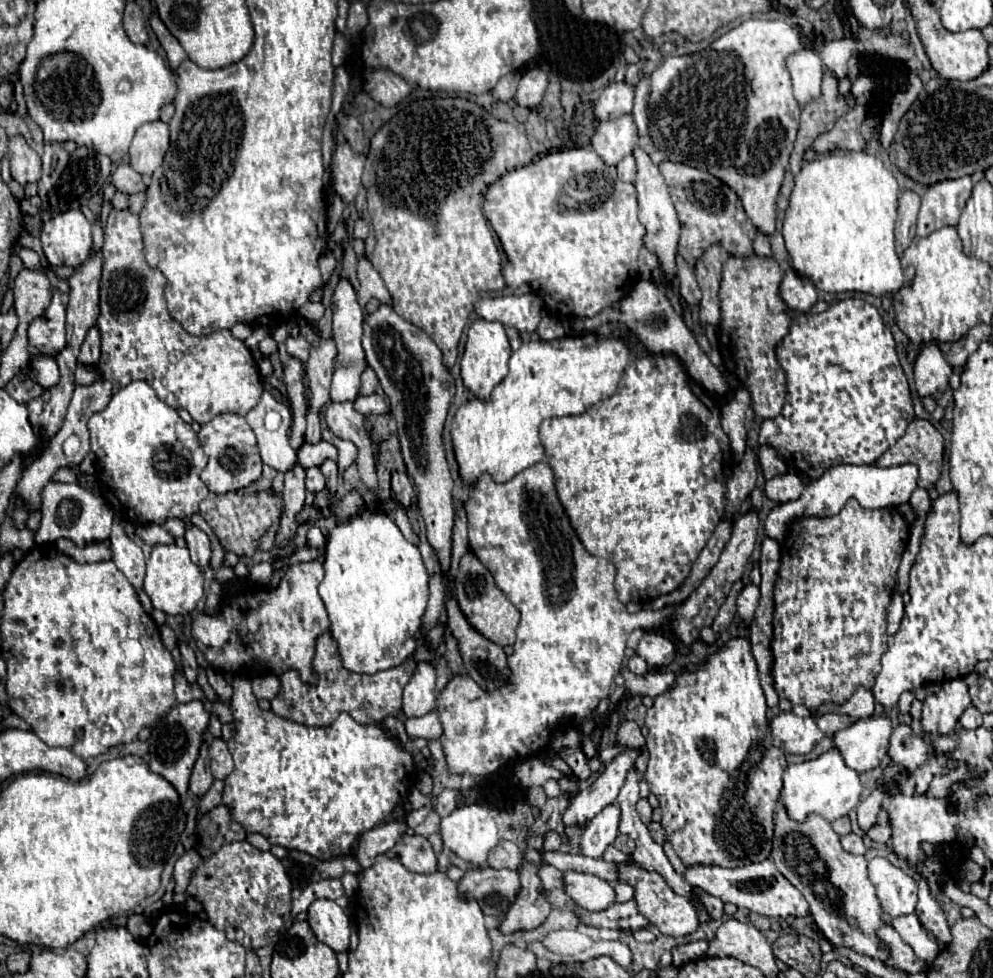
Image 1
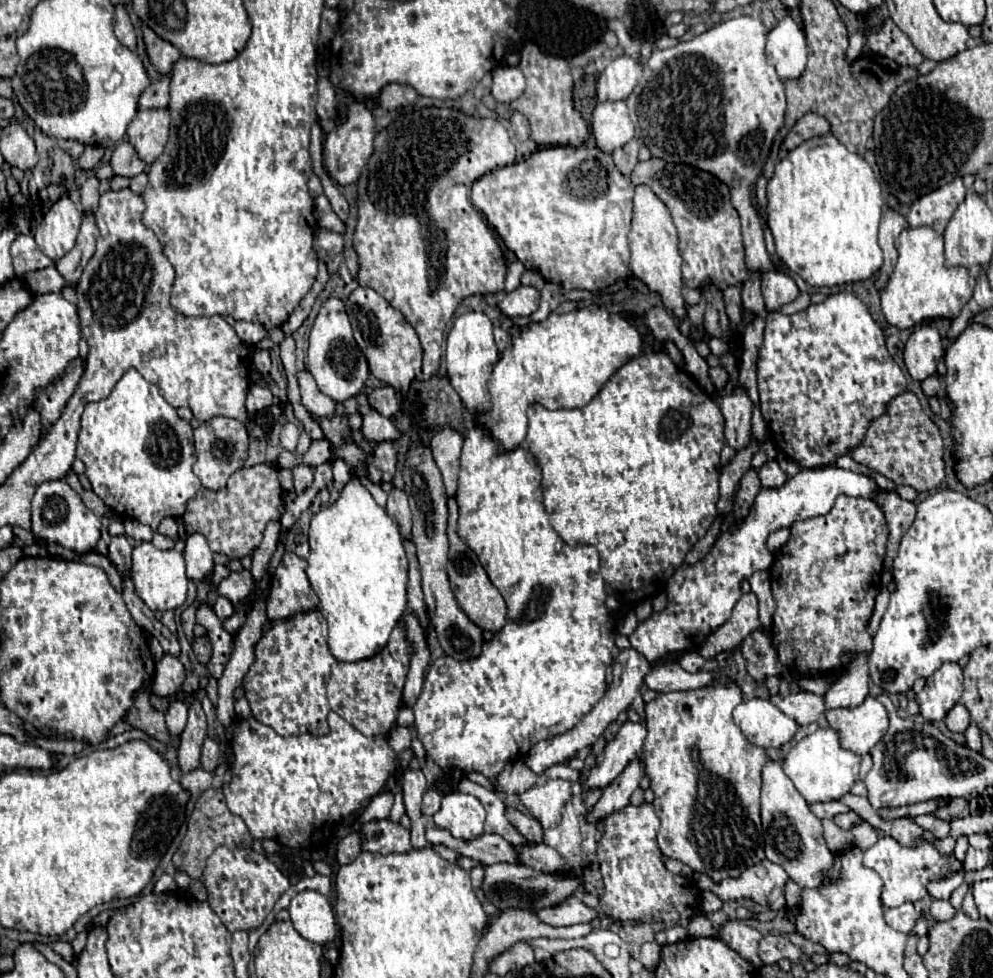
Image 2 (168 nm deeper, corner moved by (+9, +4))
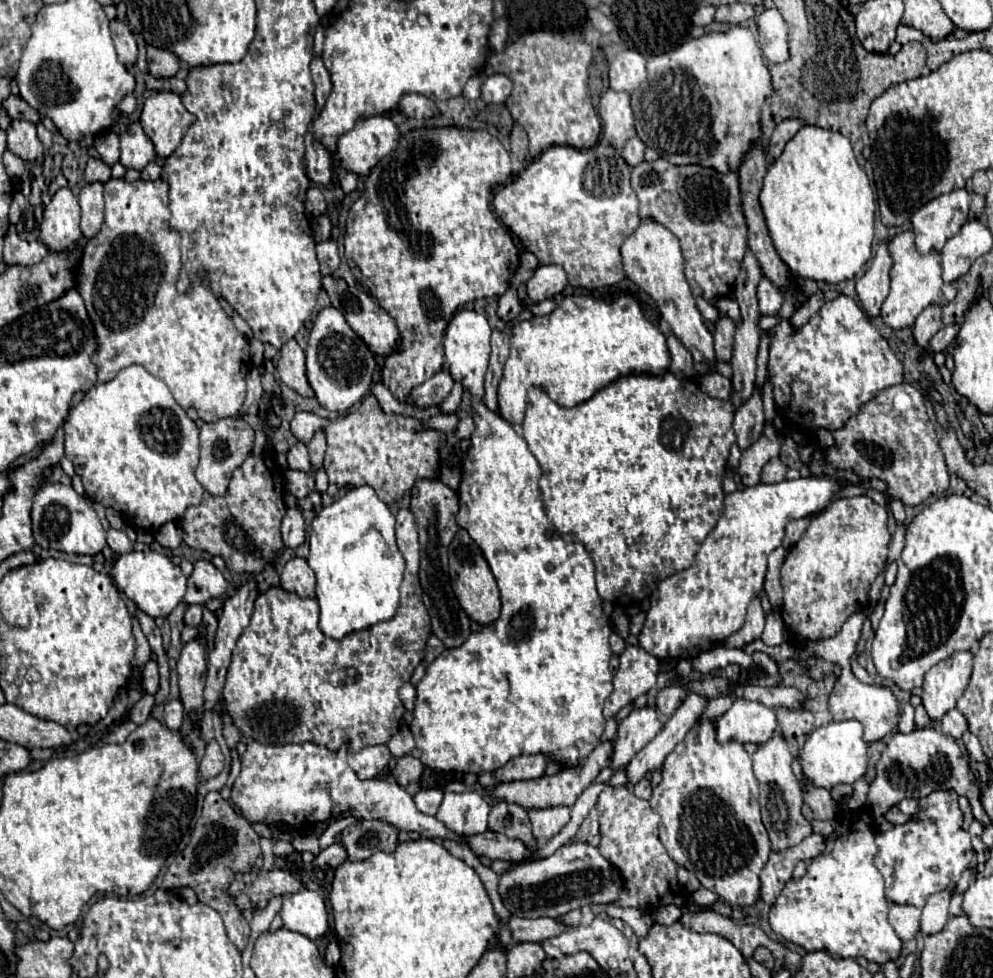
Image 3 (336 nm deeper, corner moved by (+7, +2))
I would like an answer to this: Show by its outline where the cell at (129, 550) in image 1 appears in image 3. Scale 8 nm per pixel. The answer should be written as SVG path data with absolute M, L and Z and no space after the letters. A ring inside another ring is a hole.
M113 528L107 532L107 544L117 554L123 554L123 552L131 552L133 550L133 542L127 538L127 534L121 532L121 530L113 530Z

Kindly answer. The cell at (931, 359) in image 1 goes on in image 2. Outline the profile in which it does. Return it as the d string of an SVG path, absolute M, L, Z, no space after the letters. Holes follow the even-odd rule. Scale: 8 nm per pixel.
M933 324L915 328L905 344L905 366L913 380L925 380L937 372L937 362L943 356L943 344Z

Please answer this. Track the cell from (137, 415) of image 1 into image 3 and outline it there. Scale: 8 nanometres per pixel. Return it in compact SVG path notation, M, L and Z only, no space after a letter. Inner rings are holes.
M129 366L125 370L121 370L111 382L107 384L95 384L91 390L85 392L85 398L69 412L69 418L65 422L65 456L73 462L75 466L75 472L81 476L83 480L83 486L85 490L97 500L101 502L103 506L111 506L115 510L119 510L127 522L131 526L139 526L147 532L157 532L165 522L179 522L183 518L183 512L189 508L189 506L197 506L201 502L201 496L203 496L203 486L197 482L195 478L195 468L199 464L199 428L195 426L193 420L187 418L185 410L175 402L173 394L169 392L167 384L155 376L151 376L143 366Z

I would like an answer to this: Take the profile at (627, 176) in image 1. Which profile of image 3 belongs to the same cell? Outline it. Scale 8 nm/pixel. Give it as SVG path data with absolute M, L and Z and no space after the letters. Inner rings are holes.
M635 136L635 138L631 138L631 140L625 144L625 148L623 148L623 160L625 160L631 168L635 168L635 166L639 166L639 164L643 162L643 152L645 152L645 144Z

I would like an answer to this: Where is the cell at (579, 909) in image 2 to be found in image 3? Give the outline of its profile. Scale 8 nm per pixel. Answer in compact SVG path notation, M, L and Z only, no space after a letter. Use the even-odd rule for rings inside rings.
M511 916L509 926L511 926L515 942L543 942L543 940L547 940L551 936L559 936L559 932L567 930L567 926L557 922L555 918Z

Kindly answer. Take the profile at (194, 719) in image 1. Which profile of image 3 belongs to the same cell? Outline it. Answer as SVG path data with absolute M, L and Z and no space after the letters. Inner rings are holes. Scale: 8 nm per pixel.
M169 700L165 706L165 724L171 730L179 730L183 724L183 704L181 700Z

